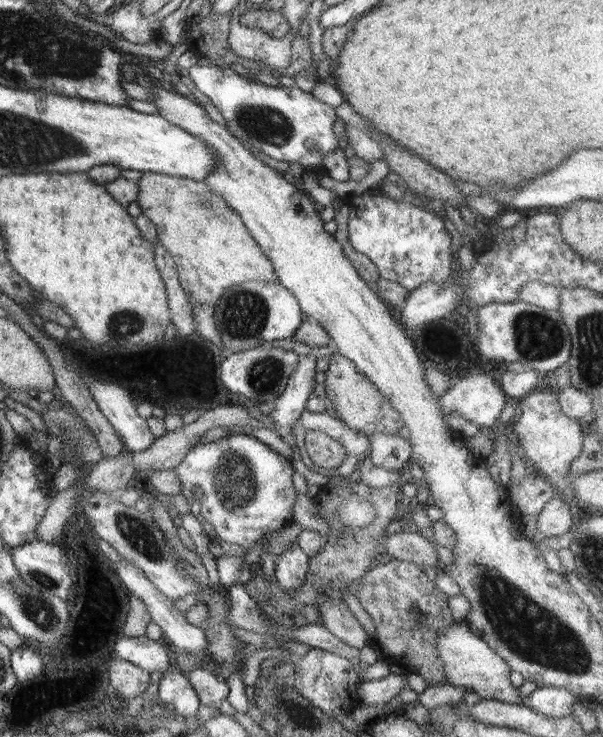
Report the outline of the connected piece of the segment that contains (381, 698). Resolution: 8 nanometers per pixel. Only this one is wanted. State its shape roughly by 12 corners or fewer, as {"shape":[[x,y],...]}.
{"shape":[[406,673],[361,681],[361,704],[382,708],[400,696]]}

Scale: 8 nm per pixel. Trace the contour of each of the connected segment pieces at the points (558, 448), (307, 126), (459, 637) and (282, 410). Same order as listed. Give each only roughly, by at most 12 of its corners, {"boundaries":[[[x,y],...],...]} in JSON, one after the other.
{"boundaries":[[[557,391],[520,399],[509,426],[523,459],[576,504],[567,476],[579,421]],[[200,61],[188,77],[225,127],[323,172],[335,108]],[[465,623],[436,637],[448,684],[524,704],[509,664]],[[299,356],[268,414],[290,447],[316,383],[316,356]]]}

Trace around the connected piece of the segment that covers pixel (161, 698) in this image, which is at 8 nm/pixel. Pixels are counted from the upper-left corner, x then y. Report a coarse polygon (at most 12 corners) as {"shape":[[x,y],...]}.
{"shape":[[173,662],[158,684],[158,702],[192,720],[200,700]]}

